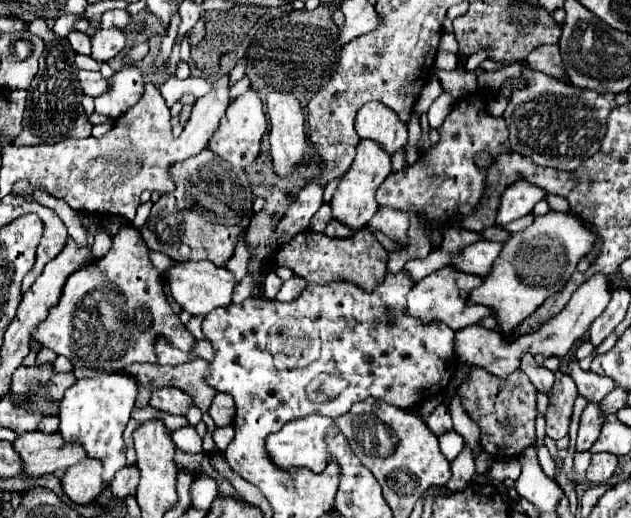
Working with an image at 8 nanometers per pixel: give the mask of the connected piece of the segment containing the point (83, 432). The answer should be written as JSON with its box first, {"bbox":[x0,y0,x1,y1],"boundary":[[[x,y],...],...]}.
{"bbox":[58,374,138,484],"boundary":[[[98,374],[94,378],[78,380],[74,386],[70,386],[62,398],[60,404],[60,424],[58,434],[72,444],[80,444],[88,458],[102,462],[102,480],[110,484],[114,474],[126,466],[126,450],[122,432],[130,420],[130,412],[134,408],[134,400],[138,394],[138,386],[134,386],[132,378],[126,378],[126,374]]]}

